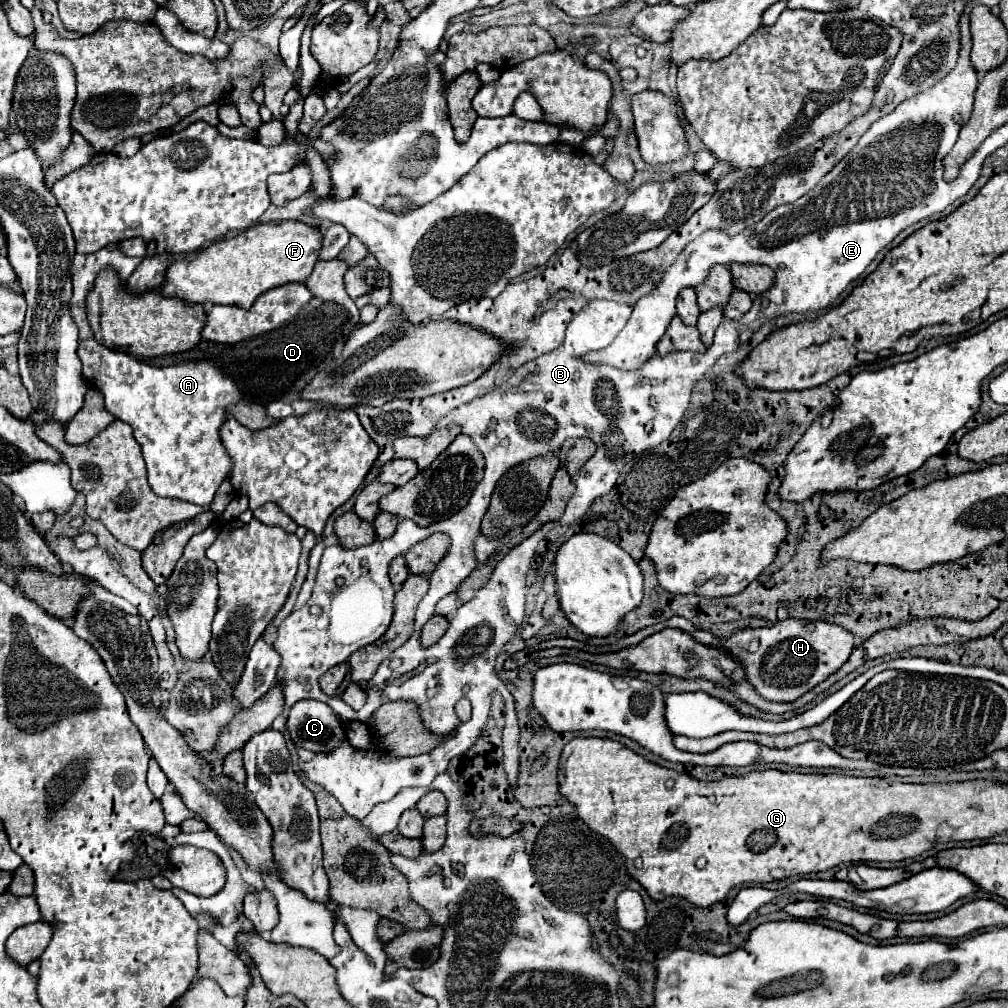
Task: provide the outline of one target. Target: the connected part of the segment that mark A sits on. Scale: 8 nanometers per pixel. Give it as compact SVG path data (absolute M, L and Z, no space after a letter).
M94 338L80 342L78 356L82 360L82 374L84 378L104 394L104 406L110 414L120 418L122 422L130 424L134 430L136 442L142 446L144 460L148 466L148 482L158 496L180 498L198 506L210 506L218 486L224 478L228 478L232 470L232 460L228 458L226 448L220 440L220 426L226 420L224 408L236 404L242 394L236 380L216 366L212 360L176 364L168 368L150 366L146 362L136 360L130 354L114 352L104 344L98 344Z

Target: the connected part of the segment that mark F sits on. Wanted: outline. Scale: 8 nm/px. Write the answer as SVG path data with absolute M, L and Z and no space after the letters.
M280 220L268 224L252 224L248 230L242 230L232 238L218 240L206 250L200 250L190 260L190 264L188 258L170 264L160 294L174 296L190 304L212 302L248 310L254 300L270 288L288 282L306 282L314 264L318 262L320 242L320 228L304 222Z

